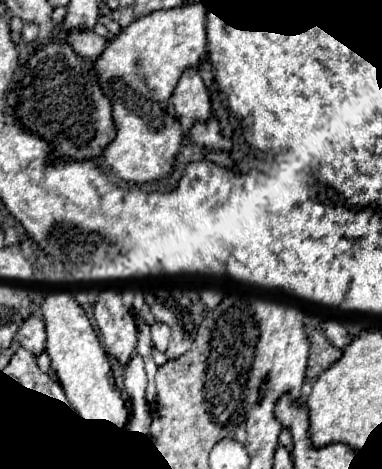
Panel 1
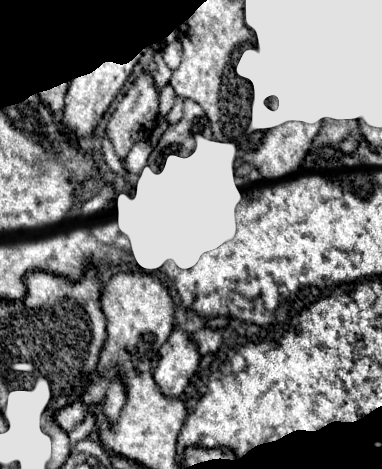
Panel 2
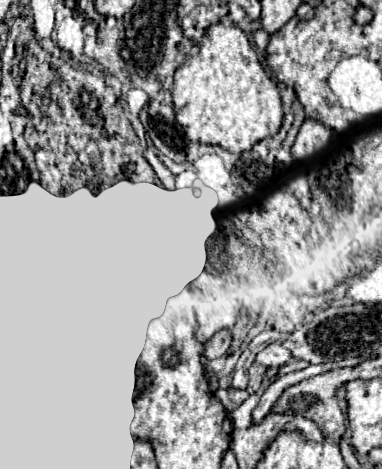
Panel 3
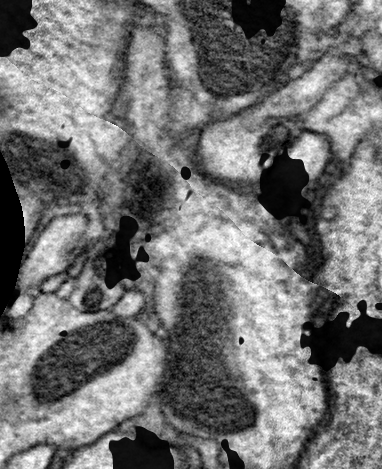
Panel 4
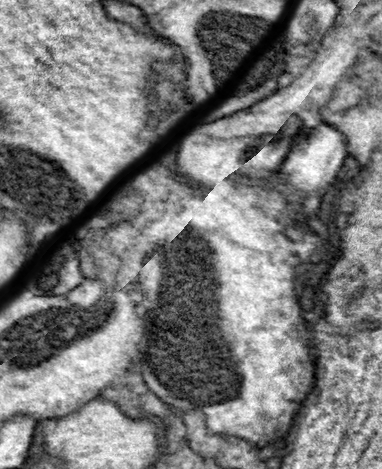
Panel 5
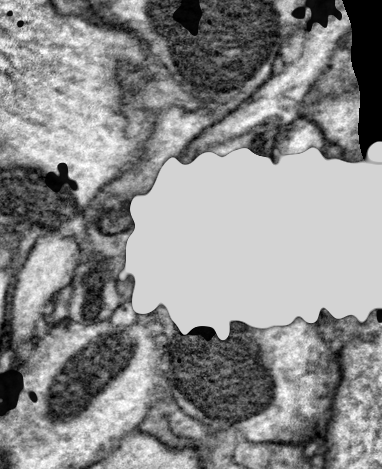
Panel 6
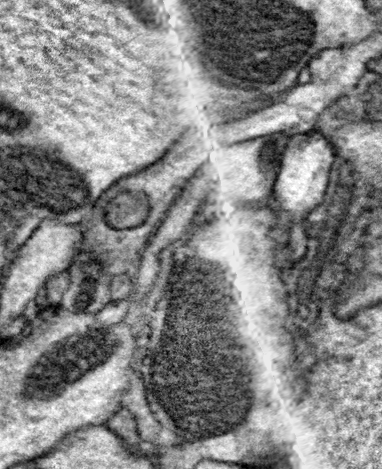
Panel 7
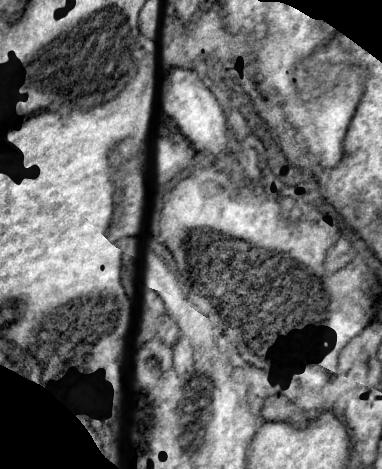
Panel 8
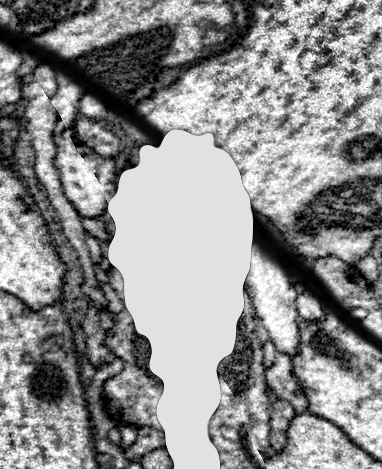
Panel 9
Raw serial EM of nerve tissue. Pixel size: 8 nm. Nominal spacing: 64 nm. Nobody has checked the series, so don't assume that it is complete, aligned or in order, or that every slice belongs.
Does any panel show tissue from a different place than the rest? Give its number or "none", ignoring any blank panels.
3

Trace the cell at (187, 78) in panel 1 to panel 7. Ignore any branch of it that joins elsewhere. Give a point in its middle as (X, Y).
(303, 180)

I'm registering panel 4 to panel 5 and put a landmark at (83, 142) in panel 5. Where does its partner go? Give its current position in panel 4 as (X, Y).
(92, 128)

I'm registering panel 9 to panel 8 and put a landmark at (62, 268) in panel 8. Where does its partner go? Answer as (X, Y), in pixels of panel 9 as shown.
(297, 163)

